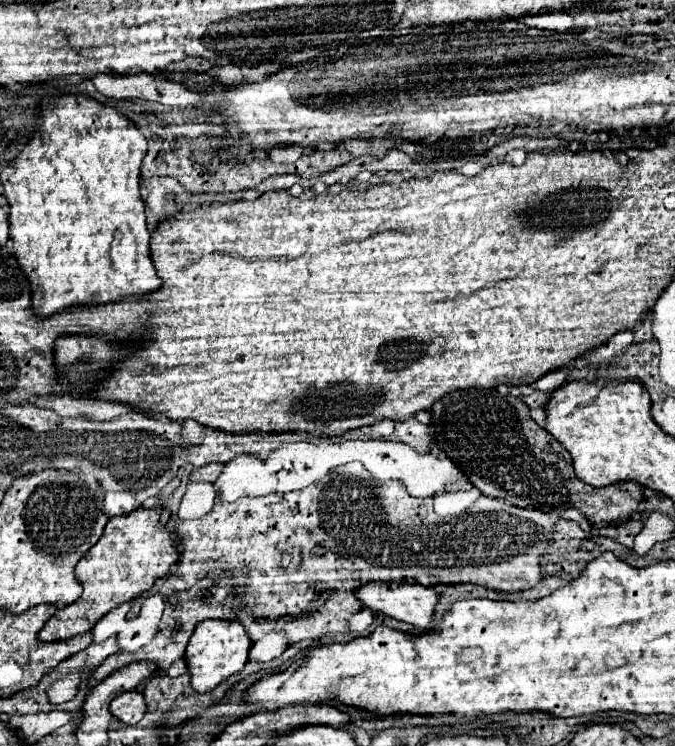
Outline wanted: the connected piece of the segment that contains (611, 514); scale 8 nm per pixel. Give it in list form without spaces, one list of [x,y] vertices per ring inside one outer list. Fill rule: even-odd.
[[[473,387],[445,395],[433,403],[429,413],[429,429],[435,433],[435,441],[483,495],[547,513],[575,507],[589,523],[627,521],[643,501],[643,487],[635,481],[621,481],[599,489],[579,481],[571,455],[531,419],[529,407],[519,397],[501,395],[497,389]]]

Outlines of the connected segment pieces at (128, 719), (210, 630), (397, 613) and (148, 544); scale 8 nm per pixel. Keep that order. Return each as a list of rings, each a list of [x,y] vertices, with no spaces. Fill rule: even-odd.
[[[127,691],[119,697],[115,697],[109,709],[111,709],[113,717],[117,717],[119,721],[123,721],[127,725],[135,725],[145,715],[145,699],[139,691]]]
[[[225,619],[201,621],[193,631],[185,653],[193,689],[199,693],[209,693],[229,675],[241,671],[249,659],[249,649],[251,649],[251,639],[239,621],[225,621]]]
[[[399,581],[399,583],[367,583],[363,587],[355,589],[355,597],[369,607],[371,611],[389,615],[397,621],[405,621],[411,623],[419,629],[429,629],[431,621],[433,621],[433,611],[435,605],[439,601],[439,595],[433,587],[423,587],[419,583],[407,583],[407,581]]]
[[[161,505],[149,509],[139,507],[127,515],[109,519],[103,537],[77,563],[75,571],[83,585],[83,595],[75,603],[71,603],[71,607],[57,609],[57,613],[41,629],[39,639],[61,641],[91,631],[105,613],[125,601],[141,597],[155,585],[157,579],[165,577],[171,571],[171,567],[179,561],[181,535],[159,523],[161,511]]]

